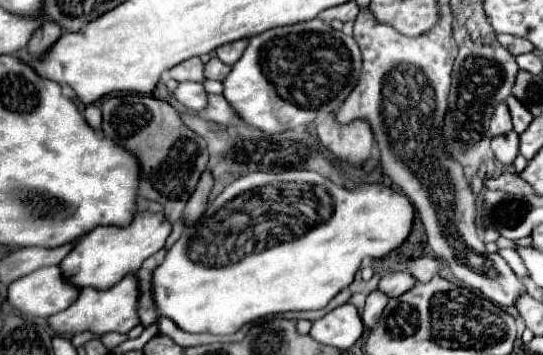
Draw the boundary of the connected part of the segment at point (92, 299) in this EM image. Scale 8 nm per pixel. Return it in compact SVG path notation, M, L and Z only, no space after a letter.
M128 274L128 278L122 278L116 286L112 286L112 290L84 288L80 292L78 300L70 308L50 316L48 324L56 334L78 334L78 332L84 332L84 330L92 330L98 336L106 334L106 332L126 334L136 324L140 324L140 318L138 318L138 312L136 312L138 298L140 298L140 290L138 290L136 274Z

